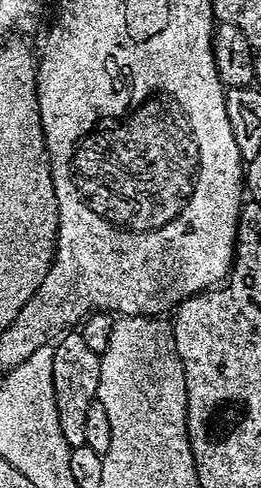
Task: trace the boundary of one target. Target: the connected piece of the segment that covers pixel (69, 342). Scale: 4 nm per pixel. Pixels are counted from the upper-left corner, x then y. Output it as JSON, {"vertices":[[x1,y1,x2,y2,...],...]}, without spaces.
{"vertices":[[69,330,55,340,52,347,52,376,54,401,58,405,58,425,62,425,62,437,66,437,71,448,83,447,86,441,86,413,90,405,97,402,100,356,87,348,86,341,82,341,79,330]]}

